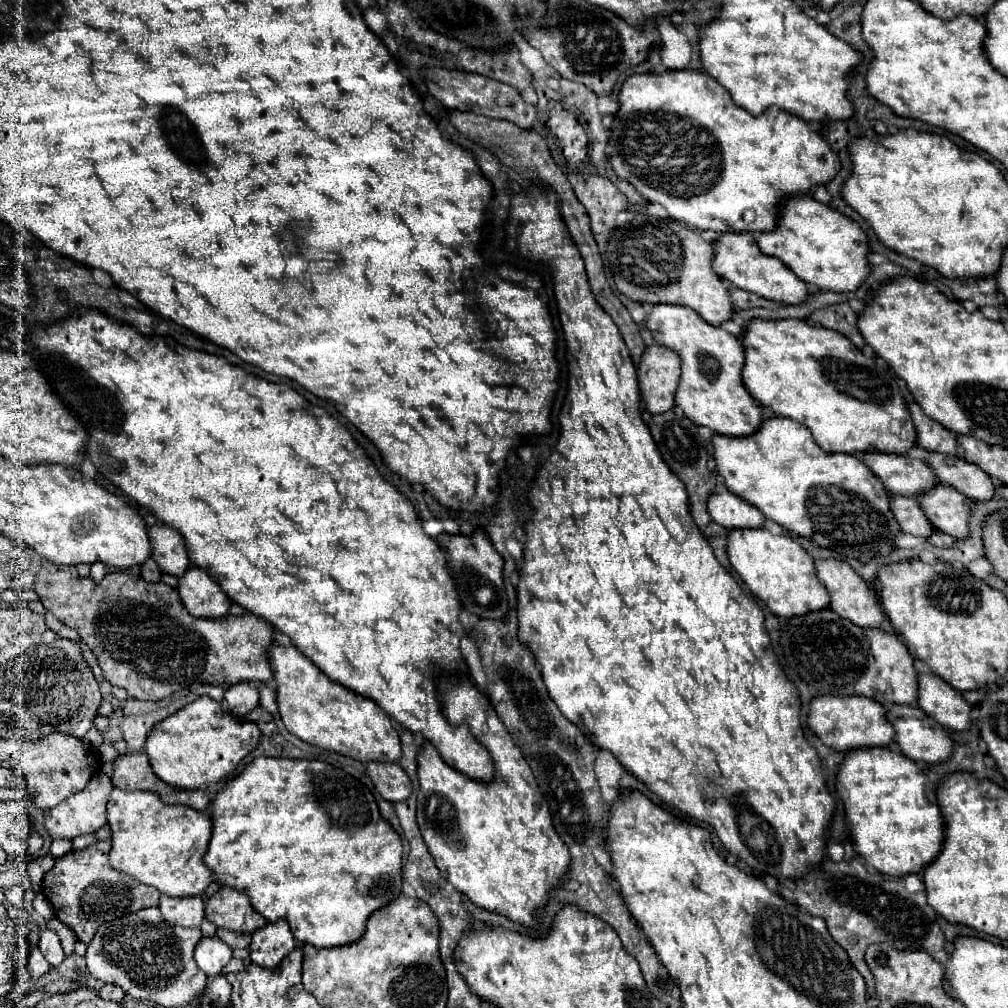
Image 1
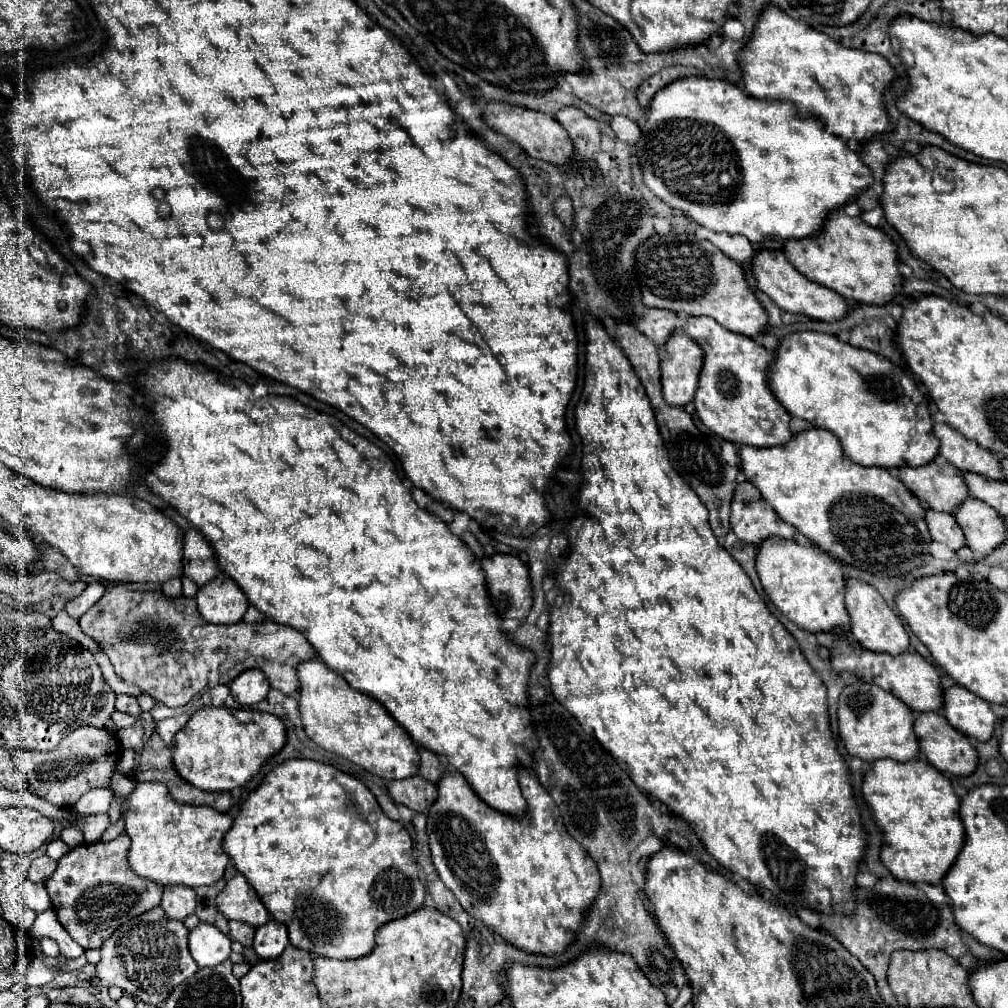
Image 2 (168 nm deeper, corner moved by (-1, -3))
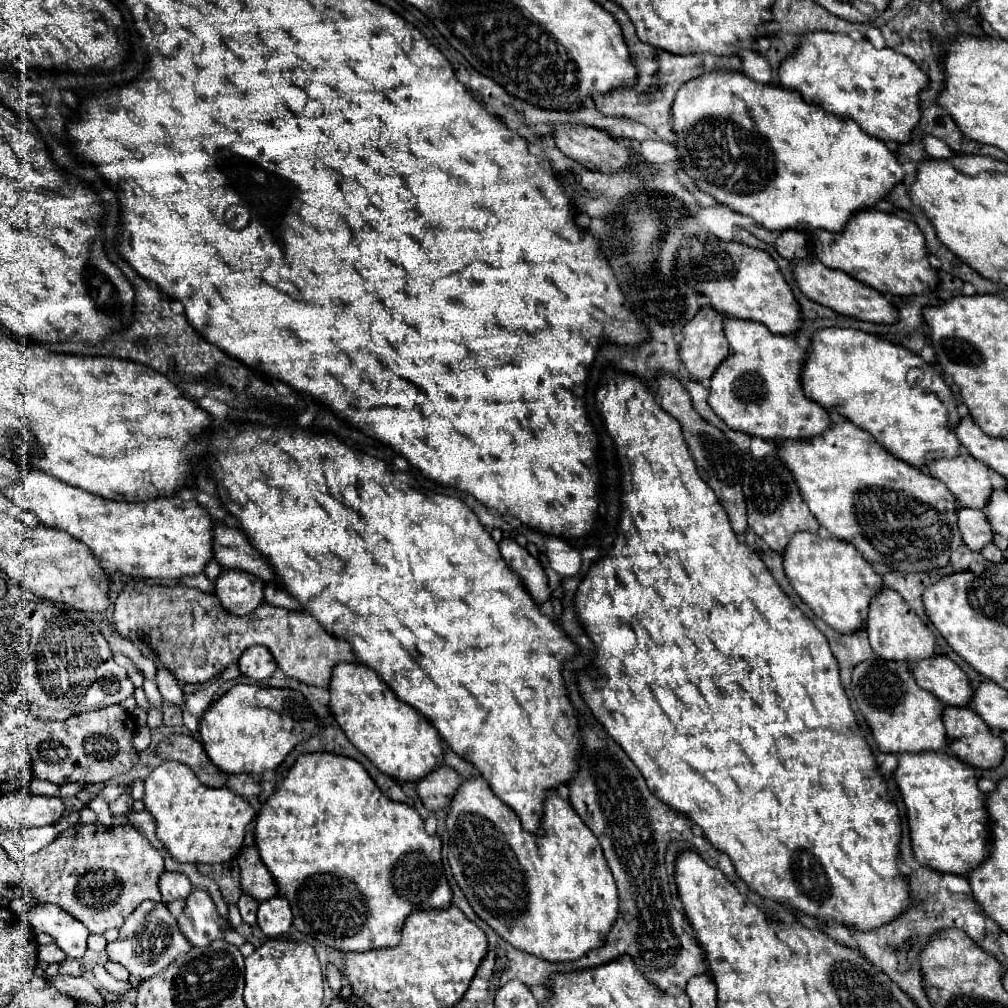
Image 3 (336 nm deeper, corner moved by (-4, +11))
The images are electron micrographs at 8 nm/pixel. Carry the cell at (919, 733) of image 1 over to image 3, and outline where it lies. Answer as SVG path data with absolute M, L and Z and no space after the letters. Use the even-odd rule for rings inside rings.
M946 707L944 709L944 725L950 739L950 749L968 765L978 769L994 769L1002 763L1006 753L1006 743L998 733L994 733L980 715L972 713L970 707Z

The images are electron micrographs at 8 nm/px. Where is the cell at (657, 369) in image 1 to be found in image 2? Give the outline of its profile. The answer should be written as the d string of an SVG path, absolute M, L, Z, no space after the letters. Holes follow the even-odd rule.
M673 335L659 351L661 387L665 403L685 407L697 389L697 371L701 369L701 347L687 335Z

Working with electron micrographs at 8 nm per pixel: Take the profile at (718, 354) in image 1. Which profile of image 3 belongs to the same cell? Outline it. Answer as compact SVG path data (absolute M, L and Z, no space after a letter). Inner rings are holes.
M726 317L724 329L732 355L712 375L708 403L714 413L730 429L766 441L798 441L822 435L830 425L830 413L804 395L800 373L808 357L806 349L794 337L774 335L754 321Z

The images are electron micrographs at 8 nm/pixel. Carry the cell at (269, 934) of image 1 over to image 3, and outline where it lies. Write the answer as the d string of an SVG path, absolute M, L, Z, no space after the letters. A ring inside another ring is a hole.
M278 895L268 901L262 901L258 907L258 925L270 937L286 933L292 925L292 911L288 901Z

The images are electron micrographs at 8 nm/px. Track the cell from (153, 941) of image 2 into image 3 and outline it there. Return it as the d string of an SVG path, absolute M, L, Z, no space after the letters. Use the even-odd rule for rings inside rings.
M146 901L134 913L128 915L126 923L120 927L120 937L114 943L108 943L106 951L110 961L116 961L128 969L134 977L152 977L166 969L178 953L188 953L190 945L184 941L180 929L176 929L176 919L170 915L166 903Z

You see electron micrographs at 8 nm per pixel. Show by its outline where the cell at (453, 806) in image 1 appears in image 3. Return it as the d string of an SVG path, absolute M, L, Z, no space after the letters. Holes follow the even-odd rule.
M482 777L464 781L460 793L456 793L450 803L446 819L450 833L448 861L476 915L506 943L540 959L566 963L576 961L586 951L598 949L606 943L618 917L618 889L596 835L584 825L576 811L556 793L548 795L544 809L544 835L532 835L522 829L514 809L502 803Z

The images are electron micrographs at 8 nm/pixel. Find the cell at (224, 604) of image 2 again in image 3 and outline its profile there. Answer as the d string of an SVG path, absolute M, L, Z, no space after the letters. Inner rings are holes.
M222 571L222 575L216 579L216 597L224 607L228 607L228 613L232 615L248 615L256 607L264 603L264 587L266 583L260 581L260 577L244 571Z

